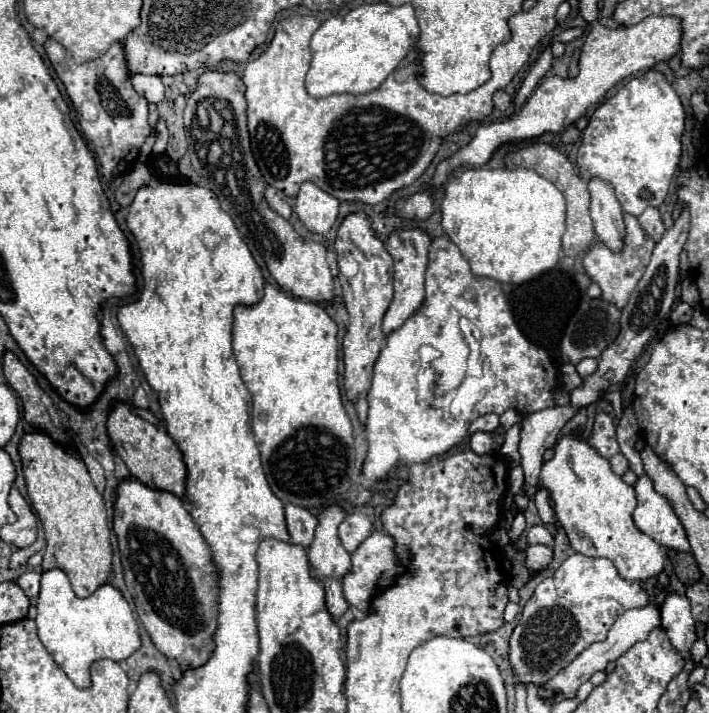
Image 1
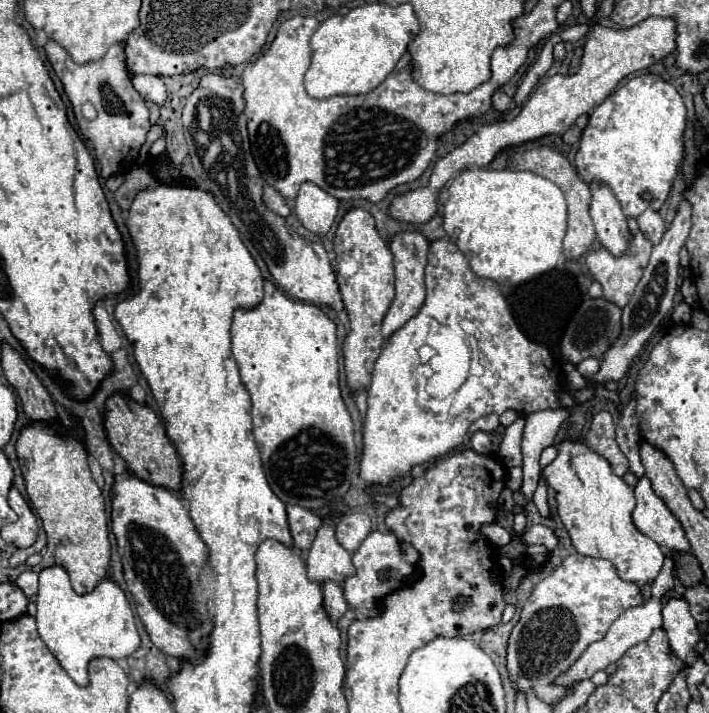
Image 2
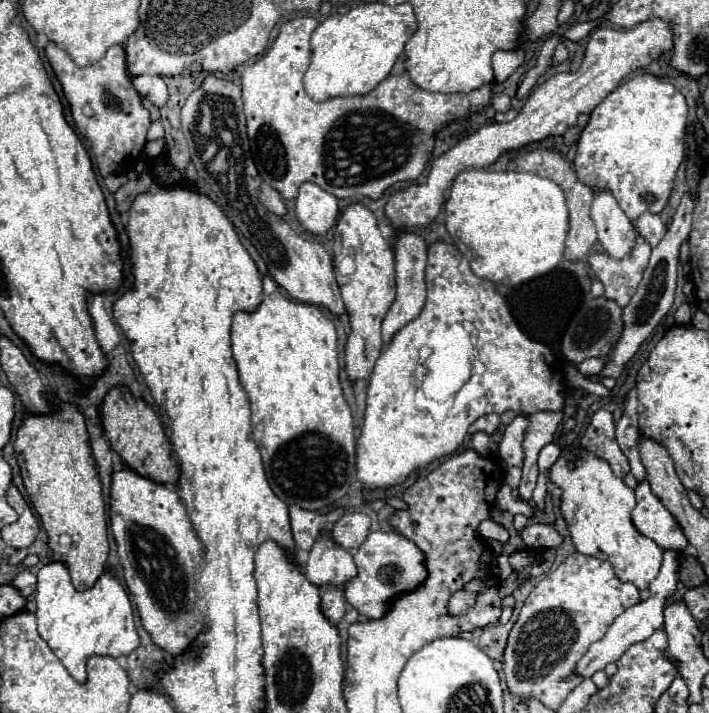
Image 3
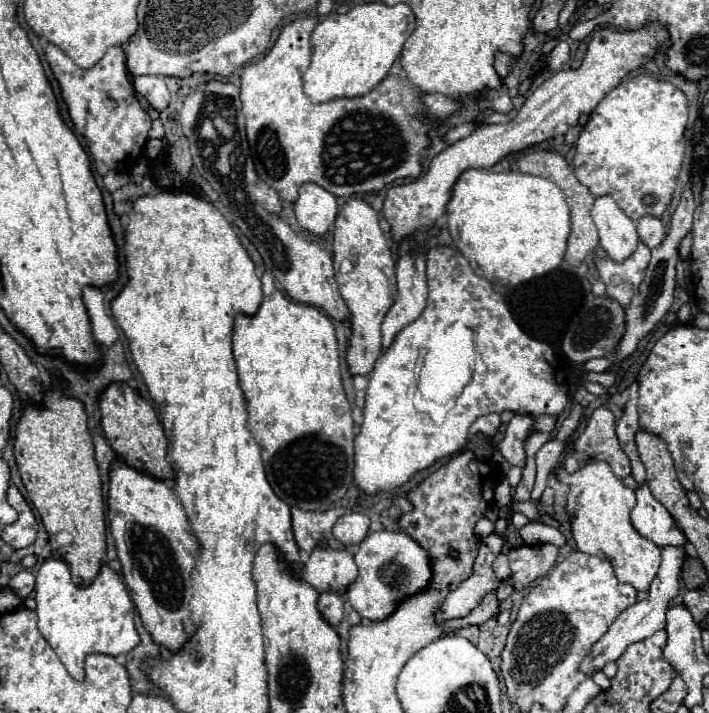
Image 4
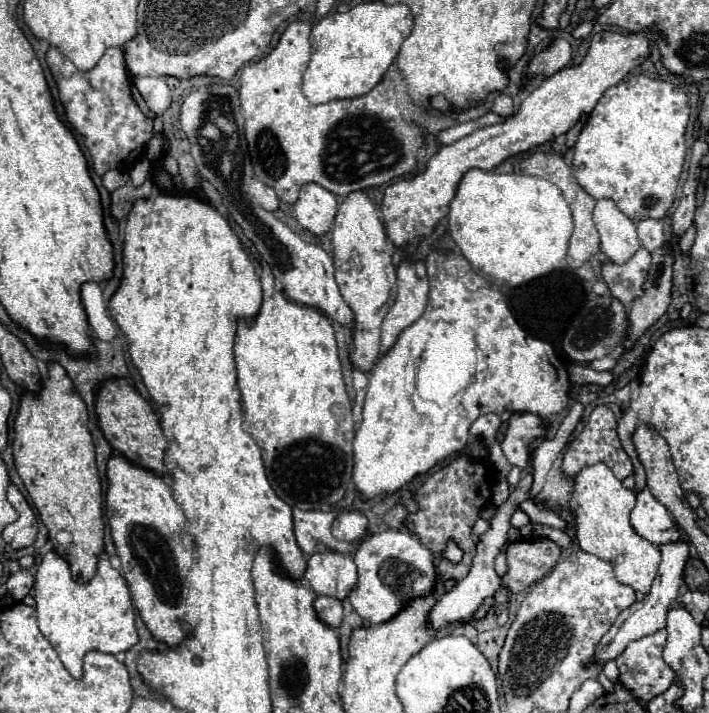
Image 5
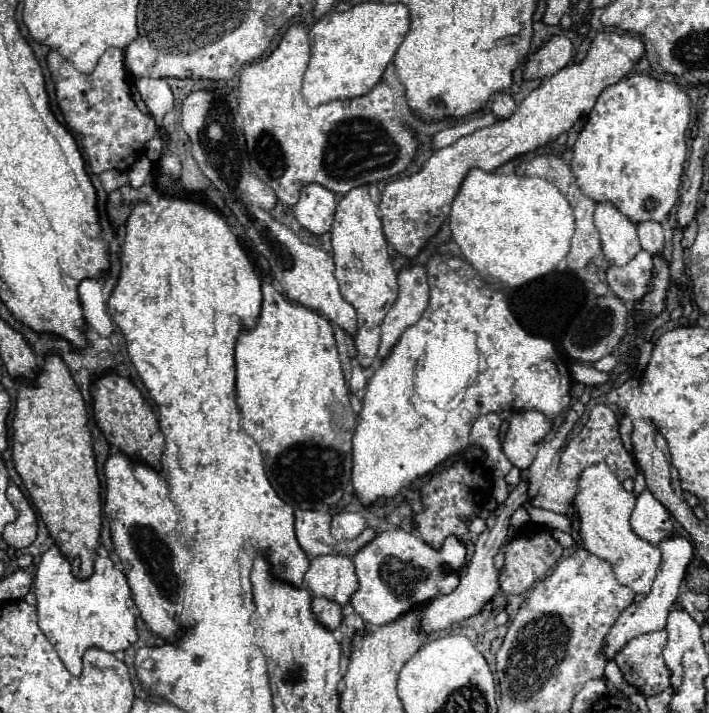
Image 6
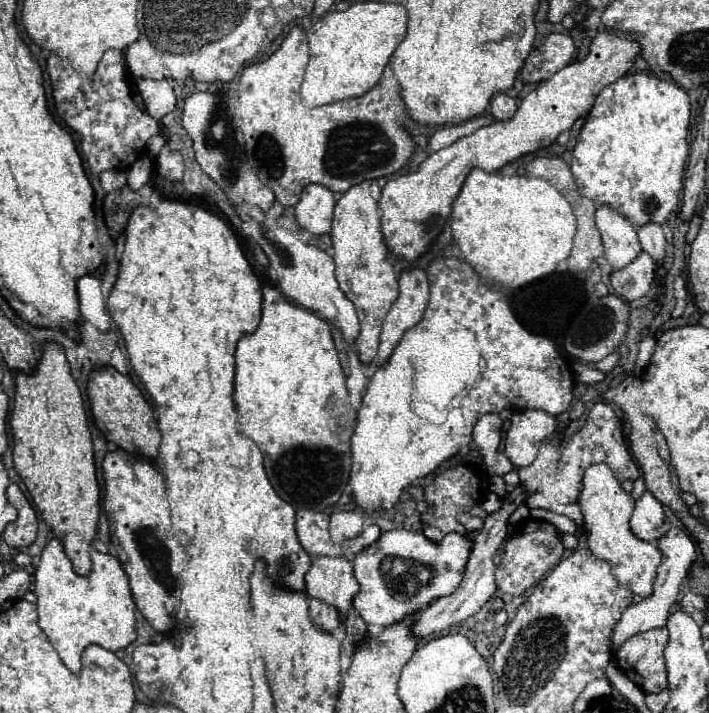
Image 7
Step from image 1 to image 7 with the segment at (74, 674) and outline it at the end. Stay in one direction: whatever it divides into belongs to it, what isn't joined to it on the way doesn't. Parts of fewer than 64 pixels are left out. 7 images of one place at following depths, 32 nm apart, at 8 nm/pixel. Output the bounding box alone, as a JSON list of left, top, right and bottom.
[34,540,136,674]

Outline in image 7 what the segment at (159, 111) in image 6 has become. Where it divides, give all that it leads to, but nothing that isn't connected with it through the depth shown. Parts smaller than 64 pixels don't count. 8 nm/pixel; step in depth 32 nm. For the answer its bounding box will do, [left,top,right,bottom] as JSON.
[138,78,176,122]

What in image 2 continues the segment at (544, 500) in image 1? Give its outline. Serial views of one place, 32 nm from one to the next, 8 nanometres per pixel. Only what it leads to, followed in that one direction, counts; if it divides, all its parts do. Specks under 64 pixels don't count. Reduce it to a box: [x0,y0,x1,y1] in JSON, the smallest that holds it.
[532,480,550,518]

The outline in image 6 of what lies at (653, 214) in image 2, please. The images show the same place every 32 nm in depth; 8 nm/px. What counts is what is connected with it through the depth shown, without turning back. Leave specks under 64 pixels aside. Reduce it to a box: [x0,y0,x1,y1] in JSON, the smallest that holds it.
[638,220,664,256]

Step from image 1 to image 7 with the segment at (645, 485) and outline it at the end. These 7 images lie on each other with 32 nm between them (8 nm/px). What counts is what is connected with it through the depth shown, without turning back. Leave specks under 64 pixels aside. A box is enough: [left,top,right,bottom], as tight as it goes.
[630,490,670,542]

